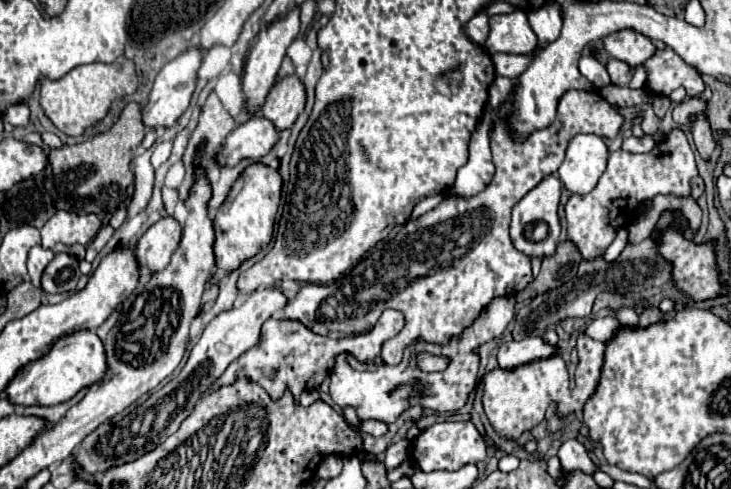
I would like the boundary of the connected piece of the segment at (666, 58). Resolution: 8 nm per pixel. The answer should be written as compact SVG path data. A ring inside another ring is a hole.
M671 48L655 50L655 54L643 66L647 70L645 88L655 96L669 96L679 86L687 90L689 98L699 96L705 90L705 82L701 80L699 72L681 62Z

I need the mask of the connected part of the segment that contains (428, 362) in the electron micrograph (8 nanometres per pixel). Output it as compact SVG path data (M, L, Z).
M417 354L417 366L423 370L423 372L441 372L445 370L449 364L449 358L443 358L443 356L433 356L433 354Z

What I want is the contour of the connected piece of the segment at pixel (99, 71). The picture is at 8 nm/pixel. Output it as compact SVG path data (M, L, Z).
M119 56L113 64L85 64L85 66L77 66L73 68L69 74L65 74L59 80L43 80L41 82L41 108L47 114L47 118L65 134L69 136L81 136L89 126L97 124L99 120L105 118L105 114L109 112L109 106L117 100L117 98L125 98L131 96L137 90L137 74L135 74L135 64L133 60Z

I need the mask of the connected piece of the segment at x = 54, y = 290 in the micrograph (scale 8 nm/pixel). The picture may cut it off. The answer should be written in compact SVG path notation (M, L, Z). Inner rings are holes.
M57 252L41 276L41 288L49 294L63 294L75 290L81 278L79 262L71 254Z

